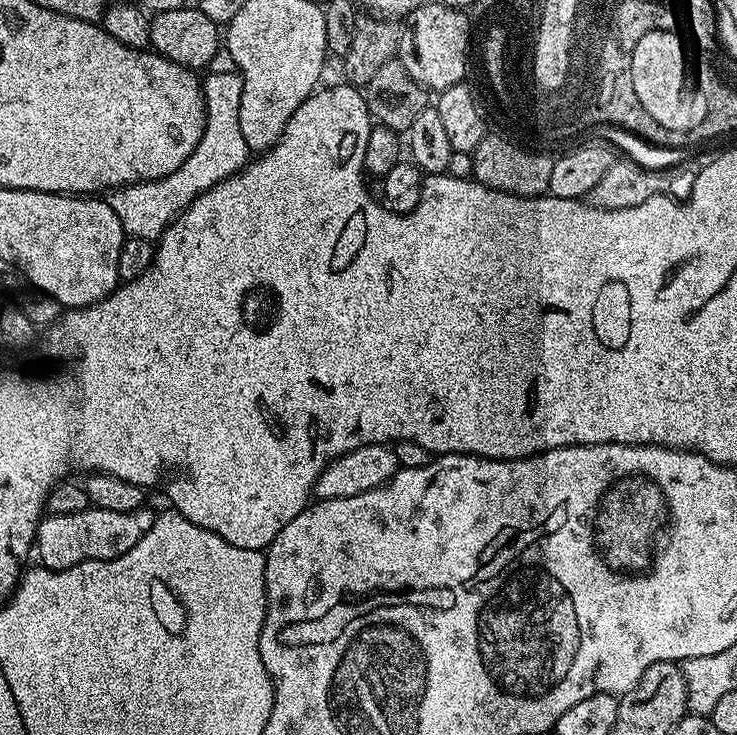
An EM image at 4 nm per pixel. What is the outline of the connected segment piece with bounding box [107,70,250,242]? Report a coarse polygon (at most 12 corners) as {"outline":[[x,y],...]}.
{"outline":[[235,70],[203,77],[206,126],[178,170],[107,197],[128,236],[159,241],[250,159]]}

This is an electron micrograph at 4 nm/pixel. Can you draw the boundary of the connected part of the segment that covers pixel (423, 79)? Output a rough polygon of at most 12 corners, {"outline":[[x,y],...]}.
{"outline":[[426,2],[411,13],[416,64],[429,93],[468,72],[467,11]]}

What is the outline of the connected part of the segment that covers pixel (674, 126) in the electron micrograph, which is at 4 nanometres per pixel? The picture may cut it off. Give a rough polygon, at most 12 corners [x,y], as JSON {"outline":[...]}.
{"outline":[[656,26],[631,54],[634,93],[668,130],[702,122],[684,48]]}

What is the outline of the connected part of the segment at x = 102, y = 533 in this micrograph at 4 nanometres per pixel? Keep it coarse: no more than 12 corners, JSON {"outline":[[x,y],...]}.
{"outline":[[157,513],[45,515],[35,555],[56,572],[138,546]]}

